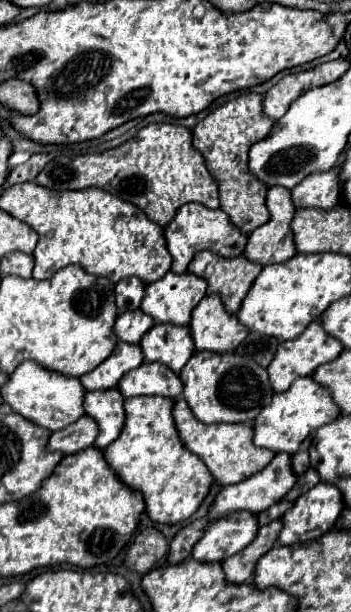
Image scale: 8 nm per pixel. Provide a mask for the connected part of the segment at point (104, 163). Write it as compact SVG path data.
M164 122L148 124L136 134L136 138L100 154L84 154L74 158L58 156L44 166L36 178L36 184L56 192L84 188L110 190L110 194L138 206L162 228L174 218L176 210L188 202L196 202L212 210L218 208L218 186L206 170L200 152L192 148L190 130Z

